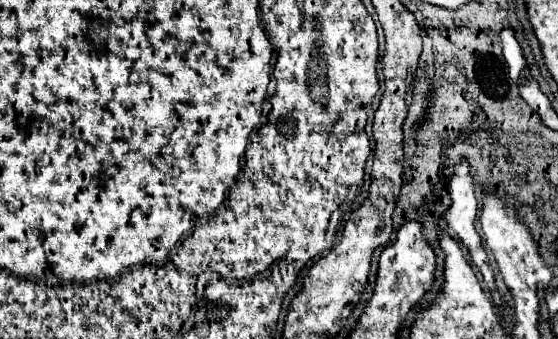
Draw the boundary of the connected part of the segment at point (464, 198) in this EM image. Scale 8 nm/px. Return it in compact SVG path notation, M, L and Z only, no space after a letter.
M460 162L456 166L456 172L450 180L450 194L452 194L452 206L446 212L446 222L452 230L458 232L460 240L464 242L464 246L468 246L474 264L478 266L478 270L484 276L486 286L490 288L494 300L498 304L502 304L500 294L496 292L494 286L494 276L492 276L492 268L488 264L488 254L484 252L482 244L480 244L480 236L474 228L474 220L476 220L476 196L474 196L474 186L472 186L472 176L468 172L468 162Z

